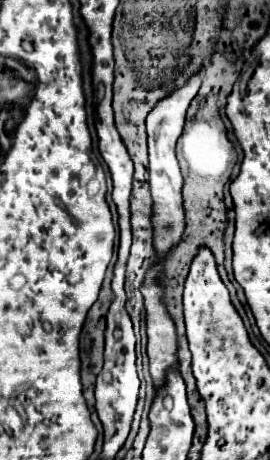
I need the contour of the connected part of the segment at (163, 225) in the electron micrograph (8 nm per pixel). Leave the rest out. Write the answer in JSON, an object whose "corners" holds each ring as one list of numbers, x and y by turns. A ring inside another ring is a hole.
{"corners":[[204,66,198,68,196,74,188,76,184,86,178,90,172,90,168,96,164,96,160,102,156,102,154,110,146,118,146,130,148,130,148,152,150,152,150,188,152,188,152,200,154,200,154,248,162,260,170,256,170,252,180,242,182,230,184,230,184,208,182,208,182,174,178,168,178,160,174,156,174,146,178,136,182,134,184,116,192,102,192,98,198,94,200,84,204,76]]}

